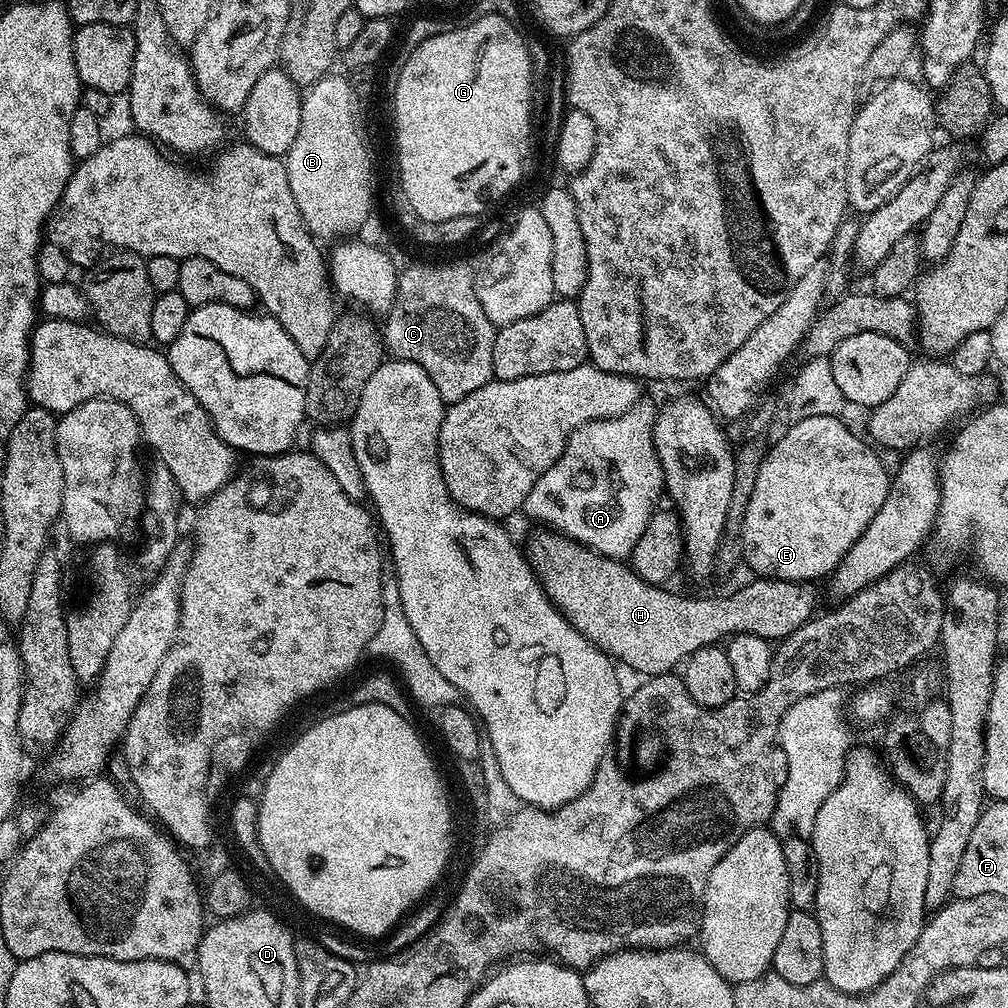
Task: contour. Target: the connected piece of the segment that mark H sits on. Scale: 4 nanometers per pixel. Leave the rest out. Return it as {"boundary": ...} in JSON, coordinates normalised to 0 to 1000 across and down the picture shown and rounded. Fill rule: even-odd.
{"boundary":[[[532,526],[528,533],[524,536],[524,544],[522,540],[522,551],[525,560],[528,561],[528,566],[531,567],[532,572],[536,575],[536,582],[539,583],[540,588],[548,595],[548,600],[562,612],[569,621],[569,625],[573,625],[577,630],[587,639],[591,640],[595,646],[600,647],[602,651],[606,651],[608,656],[620,659],[623,663],[628,663],[631,667],[636,667],[636,672],[642,673],[644,671],[662,671],[668,665],[674,664],[679,656],[683,654],[685,649],[688,649],[688,645],[696,645],[697,643],[704,643],[713,640],[719,633],[725,633],[731,627],[739,627],[740,629],[752,629],[752,633],[761,635],[763,637],[773,637],[779,635],[784,629],[788,629],[788,625],[792,625],[807,611],[811,610],[812,603],[810,598],[813,595],[813,587],[809,578],[801,575],[764,575],[761,573],[747,574],[747,579],[742,579],[739,583],[734,583],[731,587],[723,589],[719,595],[686,595],[683,591],[674,591],[671,587],[662,587],[662,582],[646,579],[638,575],[635,570],[627,566],[622,559],[606,556],[603,552],[594,552],[587,544],[583,544],[580,540],[574,540],[571,536],[566,536],[564,532],[557,532],[551,526]]]}

